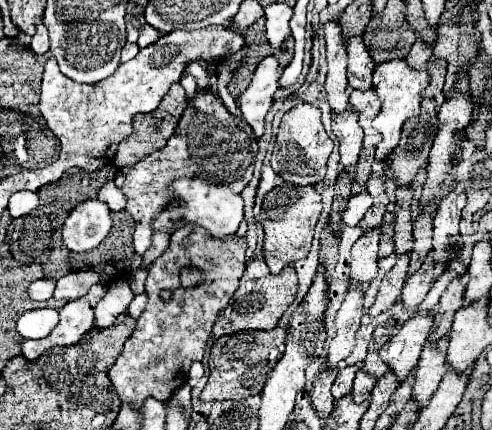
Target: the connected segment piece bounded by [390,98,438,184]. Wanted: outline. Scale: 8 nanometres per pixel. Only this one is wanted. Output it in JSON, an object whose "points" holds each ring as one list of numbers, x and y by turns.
{"points":[[434,98,422,100,422,112,408,118,402,128,402,140,392,152,390,172,398,184,410,184,428,158,438,132,438,110]]}

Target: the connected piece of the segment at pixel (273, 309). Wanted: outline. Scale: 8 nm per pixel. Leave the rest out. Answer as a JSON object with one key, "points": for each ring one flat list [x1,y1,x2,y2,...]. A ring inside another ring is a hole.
{"points":[[260,258,246,262,246,270,244,270,244,276,240,278,240,286,238,286,236,294,232,296,228,306,220,312,220,316,214,324,214,332,212,332,214,338,242,332,242,330,274,328,278,324,278,320,282,318,282,314,286,312,286,308,292,304,292,300,296,296,296,286,298,286,298,278,296,278,296,270,292,266,286,266,280,274,272,274,270,268,266,266,266,262]]}

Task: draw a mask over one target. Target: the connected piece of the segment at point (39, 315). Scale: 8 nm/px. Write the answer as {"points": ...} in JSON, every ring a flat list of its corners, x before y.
{"points":[[40,308,40,310,30,310,24,312,18,322,16,328,20,332,20,336,24,338,46,338,58,324,60,316,58,310,54,308]]}

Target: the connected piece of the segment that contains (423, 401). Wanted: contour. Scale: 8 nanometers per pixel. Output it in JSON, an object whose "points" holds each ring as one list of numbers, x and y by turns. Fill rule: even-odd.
{"points":[[448,336,426,342,420,362,416,366,416,384,414,384,414,394,412,394,414,404,426,406,432,394,436,392,440,380,444,378,448,370,446,352,448,352]]}

